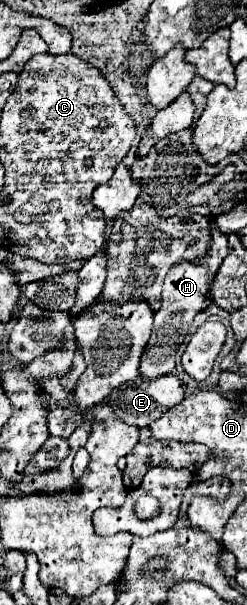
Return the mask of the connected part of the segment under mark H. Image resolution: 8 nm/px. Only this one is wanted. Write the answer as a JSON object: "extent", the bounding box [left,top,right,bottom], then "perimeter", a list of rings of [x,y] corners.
{"extent":[141,221,227,379],"perimeter":[[[209,221],[209,231],[211,231],[211,241],[213,243],[209,245],[207,253],[201,259],[193,261],[193,263],[191,261],[181,261],[181,263],[173,265],[171,271],[165,277],[161,309],[155,313],[153,333],[151,333],[151,339],[145,347],[143,359],[141,359],[141,377],[143,379],[157,379],[161,375],[173,373],[177,347],[185,341],[195,315],[207,307],[205,301],[211,297],[209,291],[211,291],[213,279],[217,275],[217,269],[221,267],[223,259],[227,257],[227,235],[219,231],[215,221]]]}

